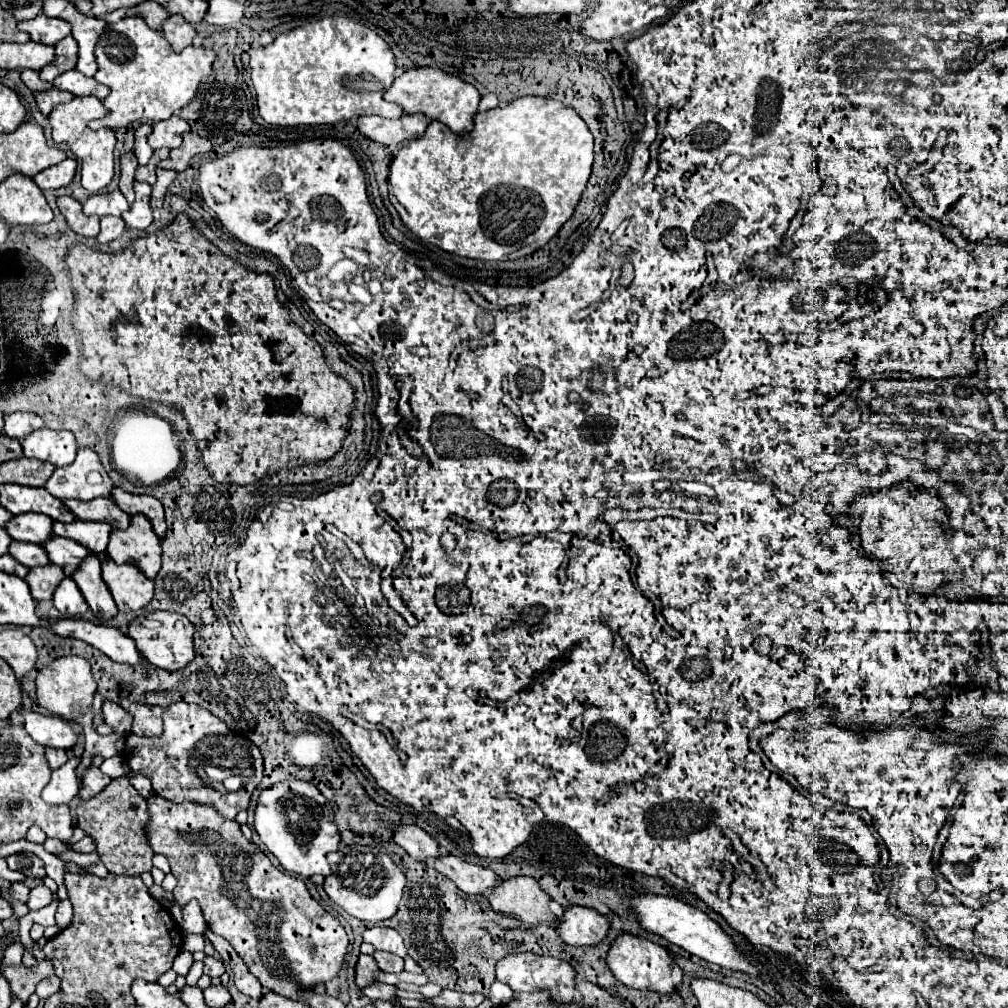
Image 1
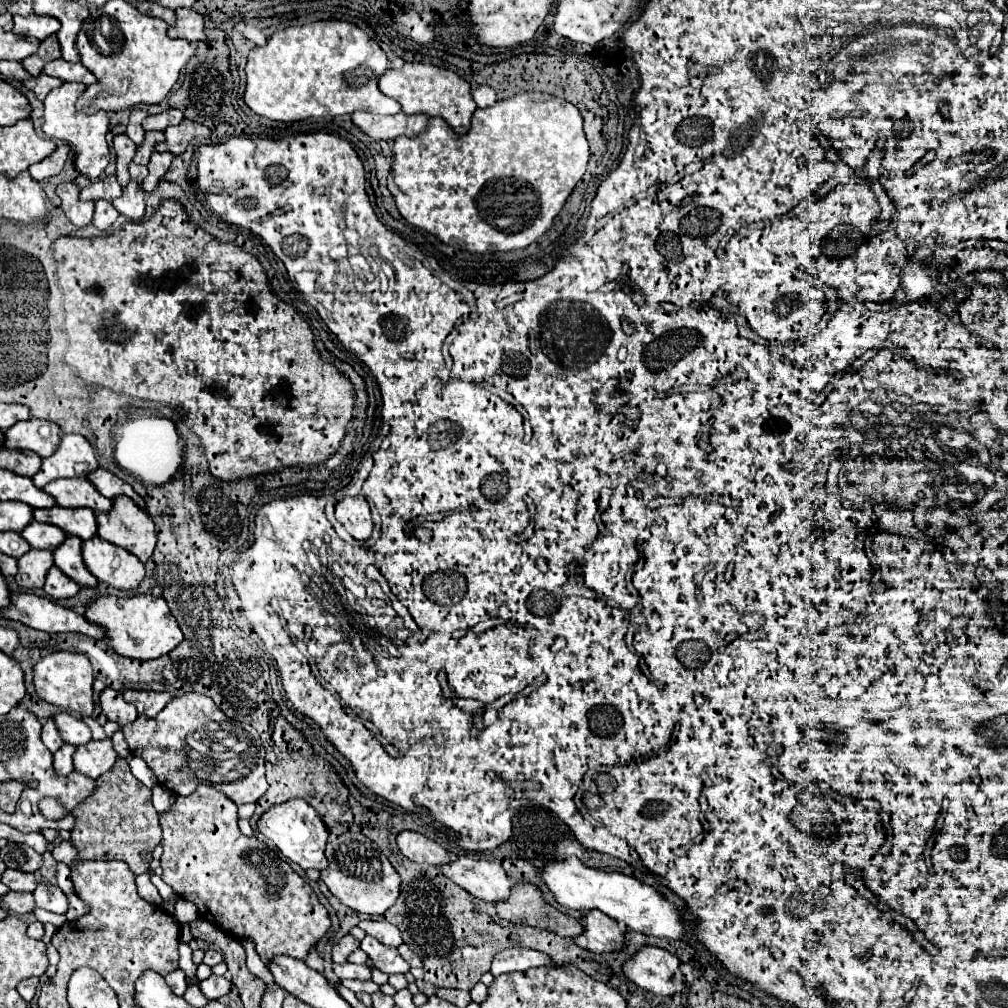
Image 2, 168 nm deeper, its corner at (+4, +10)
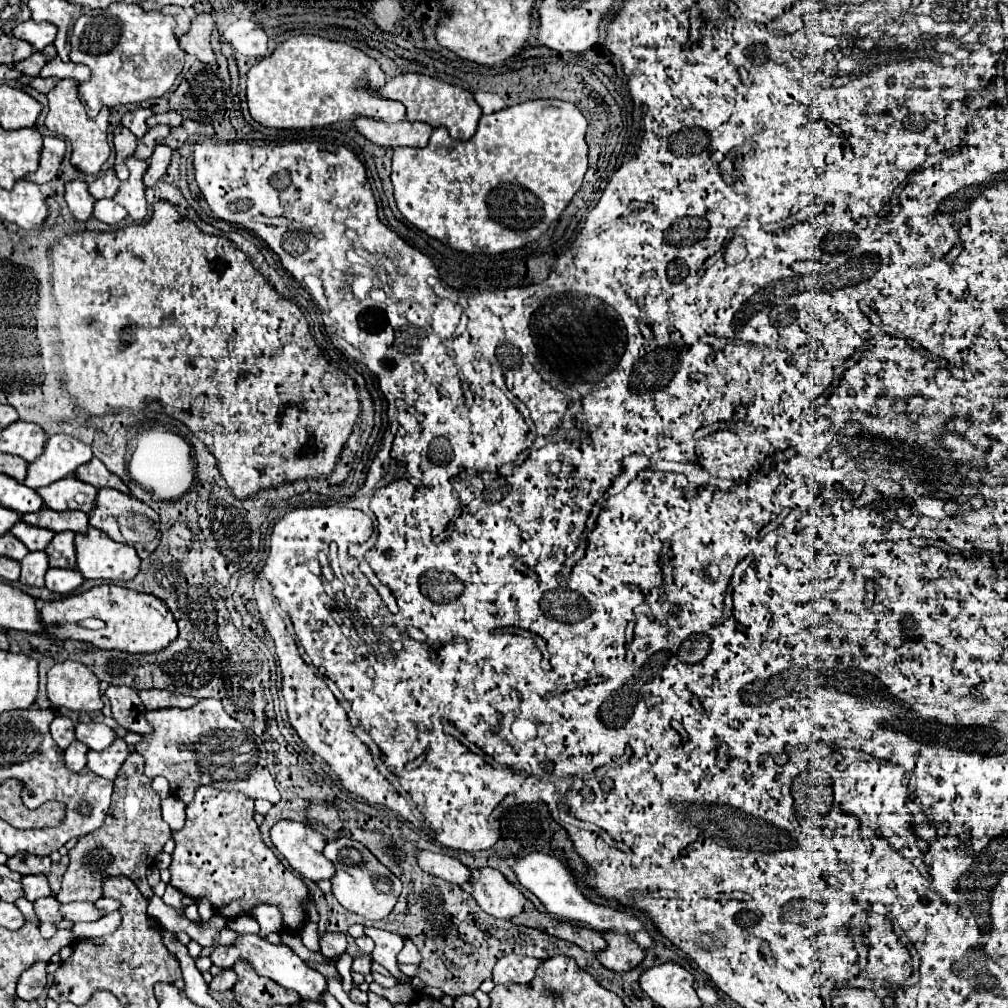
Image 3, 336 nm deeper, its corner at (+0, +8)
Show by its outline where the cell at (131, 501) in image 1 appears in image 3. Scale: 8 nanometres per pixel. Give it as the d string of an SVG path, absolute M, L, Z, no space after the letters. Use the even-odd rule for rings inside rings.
M93 457L87 465L79 467L75 471L75 477L93 485L95 489L103 489L103 487L111 487L111 489L117 489L121 493L129 493L129 489L125 487L125 483L121 481L121 477L117 477L115 473L111 473L97 457Z

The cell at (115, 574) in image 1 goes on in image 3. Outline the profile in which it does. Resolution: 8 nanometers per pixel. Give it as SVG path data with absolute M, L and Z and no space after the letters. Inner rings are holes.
M89 529L87 535L75 535L77 569L85 579L131 581L139 573L141 559L131 545L117 543L99 529Z

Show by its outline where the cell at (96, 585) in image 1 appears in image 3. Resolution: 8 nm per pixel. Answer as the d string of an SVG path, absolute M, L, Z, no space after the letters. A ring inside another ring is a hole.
M63 531L57 533L51 541L51 545L45 549L49 557L51 567L61 567L61 569L77 569L77 559L75 559L75 533L73 531Z

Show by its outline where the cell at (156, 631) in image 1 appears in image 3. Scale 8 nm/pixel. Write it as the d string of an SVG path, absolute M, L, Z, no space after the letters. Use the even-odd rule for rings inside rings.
M103 583L79 595L65 597L61 601L41 603L41 615L43 615L43 621L47 623L45 633L49 637L79 639L99 649L119 649L127 653L155 653L169 647L179 635L177 623L169 607L165 605L165 601L161 601L155 595L137 593L137 591L131 591L119 585L109 585L109 583ZM87 617L99 617L107 623L107 627L99 631L81 627L79 623Z

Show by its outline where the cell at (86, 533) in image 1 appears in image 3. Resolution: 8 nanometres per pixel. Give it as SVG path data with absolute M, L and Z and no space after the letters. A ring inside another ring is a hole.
M43 507L39 513L23 515L23 521L29 525L51 529L55 533L59 531L87 533L89 529L89 515L83 511L49 511L47 507Z

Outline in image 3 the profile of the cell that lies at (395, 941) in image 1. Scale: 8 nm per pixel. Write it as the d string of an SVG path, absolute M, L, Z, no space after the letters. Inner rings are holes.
M365 927L365 935L369 935L375 941L375 949L373 949L373 961L381 963L395 979L401 979L401 983L409 983L409 979L399 971L399 963L397 963L397 953L403 949L403 937L383 931L383 929L375 929L375 927Z

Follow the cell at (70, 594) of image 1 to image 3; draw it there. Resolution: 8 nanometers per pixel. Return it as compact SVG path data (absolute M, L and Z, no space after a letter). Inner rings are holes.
M49 569L45 575L45 587L61 595L69 595L77 591L83 581L85 581L83 575L79 575L79 571L73 569Z

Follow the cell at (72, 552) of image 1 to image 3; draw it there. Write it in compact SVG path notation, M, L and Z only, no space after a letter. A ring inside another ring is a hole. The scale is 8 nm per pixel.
M23 521L17 523L11 529L11 533L17 539L21 539L27 545L29 551L41 551L41 549L45 549L51 543L51 539L55 537L53 531L47 531L47 529L41 529L41 527L31 527L31 525L23 523Z

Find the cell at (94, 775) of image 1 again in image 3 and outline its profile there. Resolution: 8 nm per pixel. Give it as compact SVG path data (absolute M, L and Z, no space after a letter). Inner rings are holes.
M117 737L115 743L111 743L111 747L103 749L103 751L89 751L87 753L87 767L95 775L113 781L123 765L123 761L127 759L127 755L129 755L127 743L121 737Z

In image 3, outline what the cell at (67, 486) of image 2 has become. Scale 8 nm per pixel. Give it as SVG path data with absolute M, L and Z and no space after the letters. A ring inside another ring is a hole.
M65 477L53 485L37 489L37 493L41 495L45 507L49 507L53 511L79 509L79 511L91 513L95 507L97 489L75 477Z

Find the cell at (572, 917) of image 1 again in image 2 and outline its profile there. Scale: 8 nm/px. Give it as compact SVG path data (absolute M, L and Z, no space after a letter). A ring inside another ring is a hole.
M591 911L585 917L585 933L575 937L575 943L591 953L613 953L625 945L625 935L617 921L611 921L605 913Z

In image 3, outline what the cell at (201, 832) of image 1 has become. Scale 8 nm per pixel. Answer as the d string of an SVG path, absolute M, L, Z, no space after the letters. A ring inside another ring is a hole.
M211 785L199 787L195 793L195 799L191 801L191 805L187 805L185 827L179 831L173 831L175 851L171 853L171 865L169 865L171 881L169 881L169 885L173 885L177 891L181 891L183 895L187 895L195 901L207 899L213 905L213 913L219 913L223 917L227 915L231 919L251 915L251 911L259 903L275 905L275 907L279 907L281 917L283 917L281 931L289 929L291 933L299 933L307 921L305 903L309 901L309 889L301 881L301 877L295 875L293 871L289 871L277 859L277 855L263 843L253 815L255 815L253 799L245 797L243 793L217 791Z

